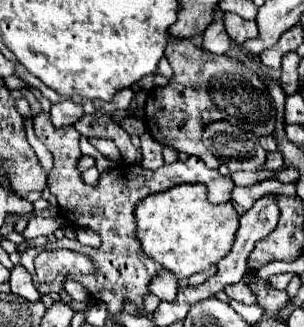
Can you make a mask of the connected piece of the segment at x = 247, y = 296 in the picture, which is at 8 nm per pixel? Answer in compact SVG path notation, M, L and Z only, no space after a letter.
M241 280L237 284L231 284L223 290L231 300L237 300L237 302L243 302L243 304L255 304L255 296L253 292L249 290L249 286Z

